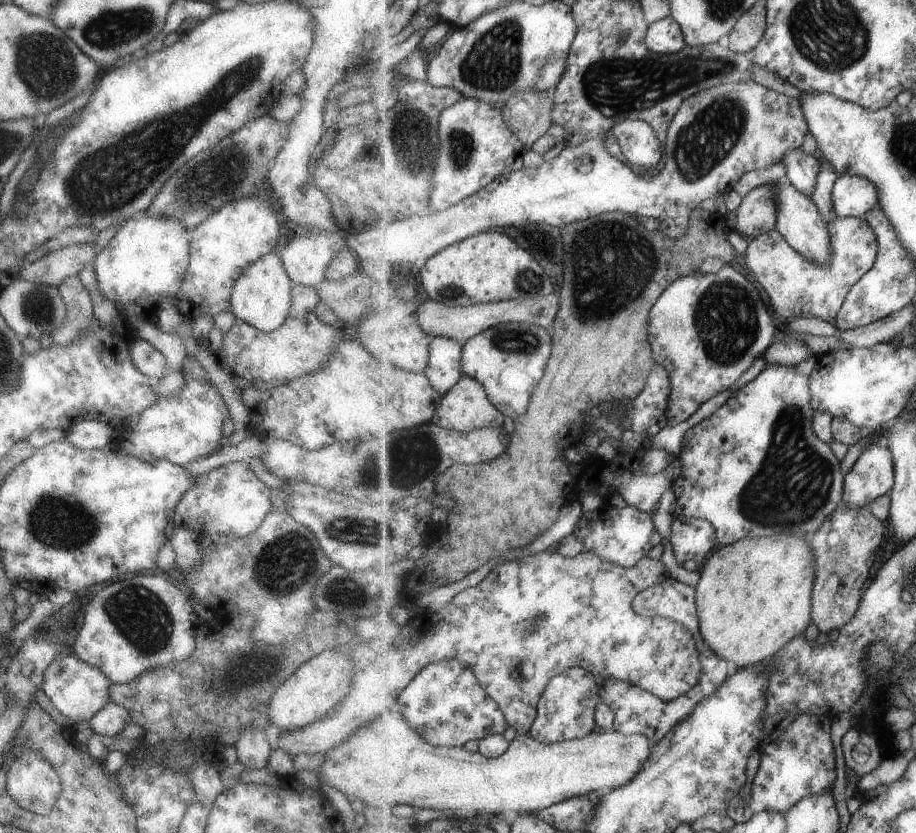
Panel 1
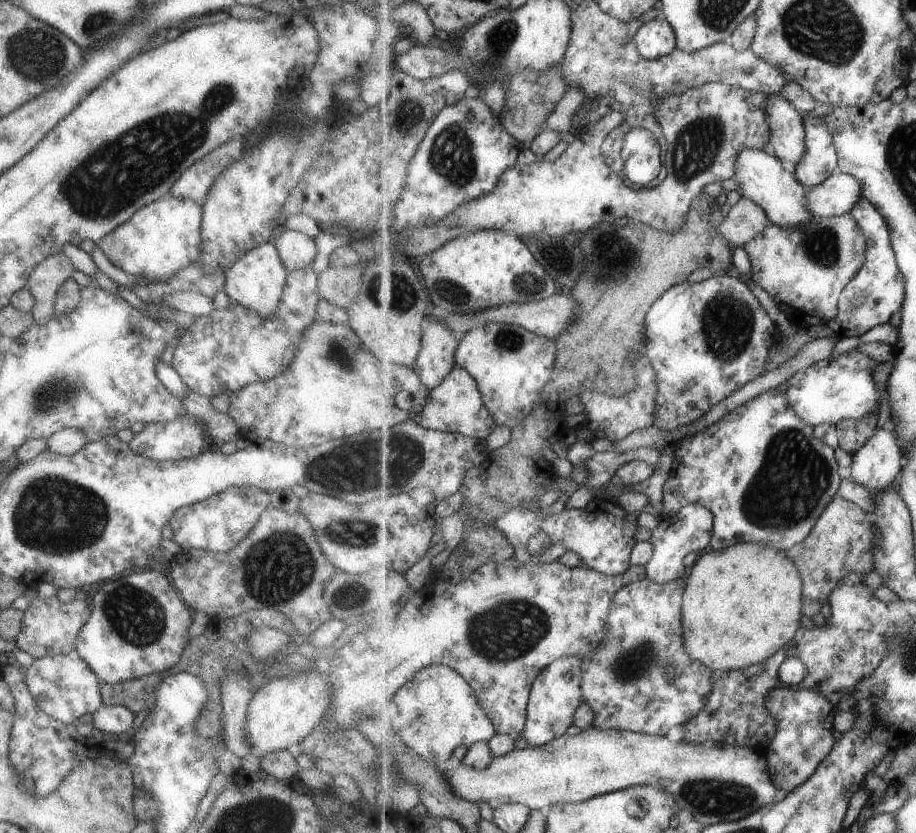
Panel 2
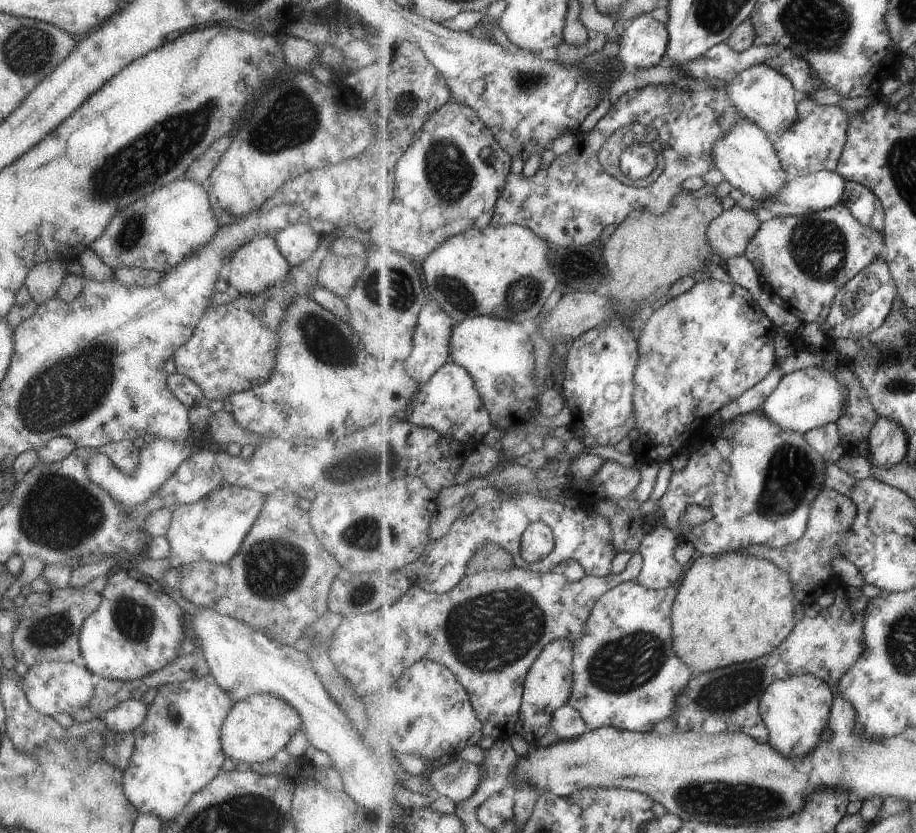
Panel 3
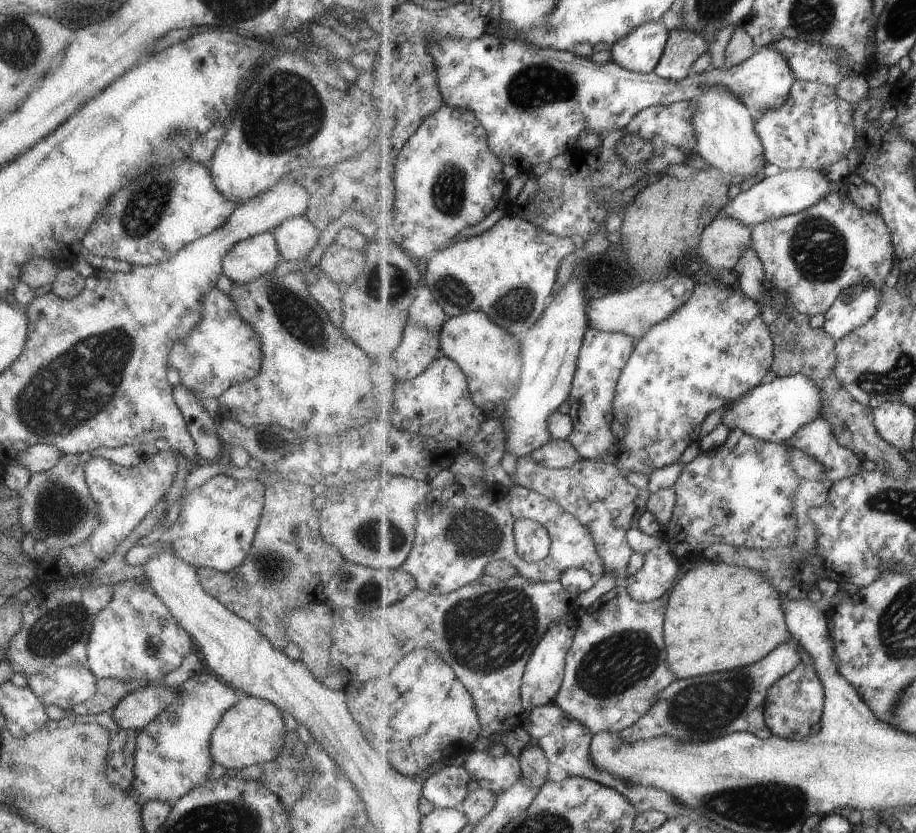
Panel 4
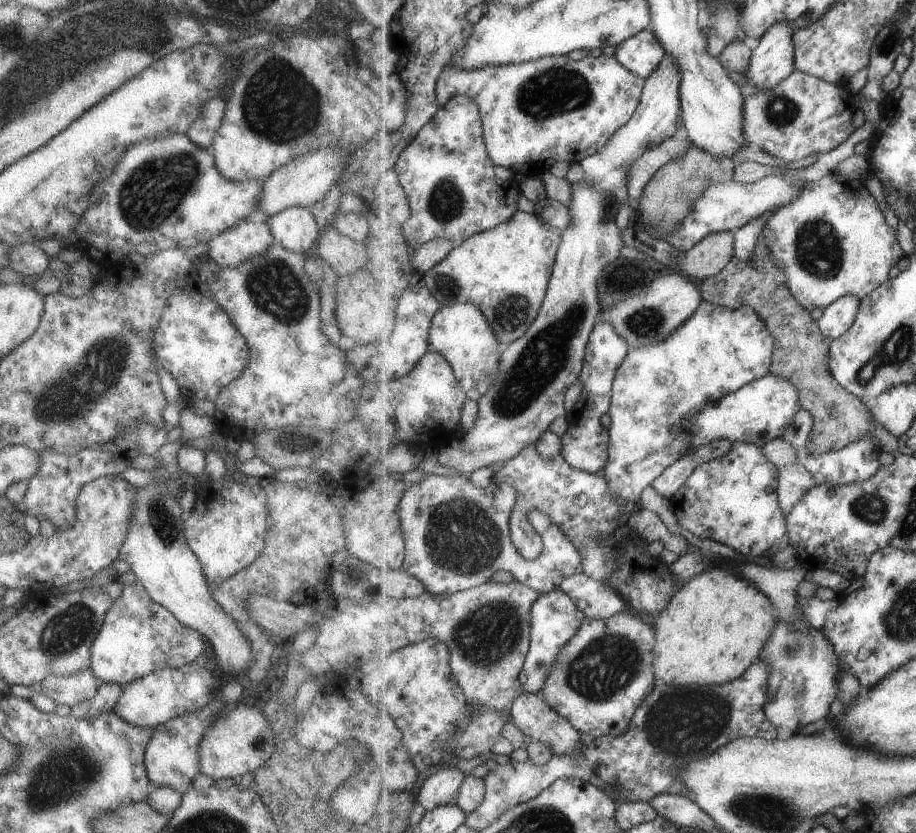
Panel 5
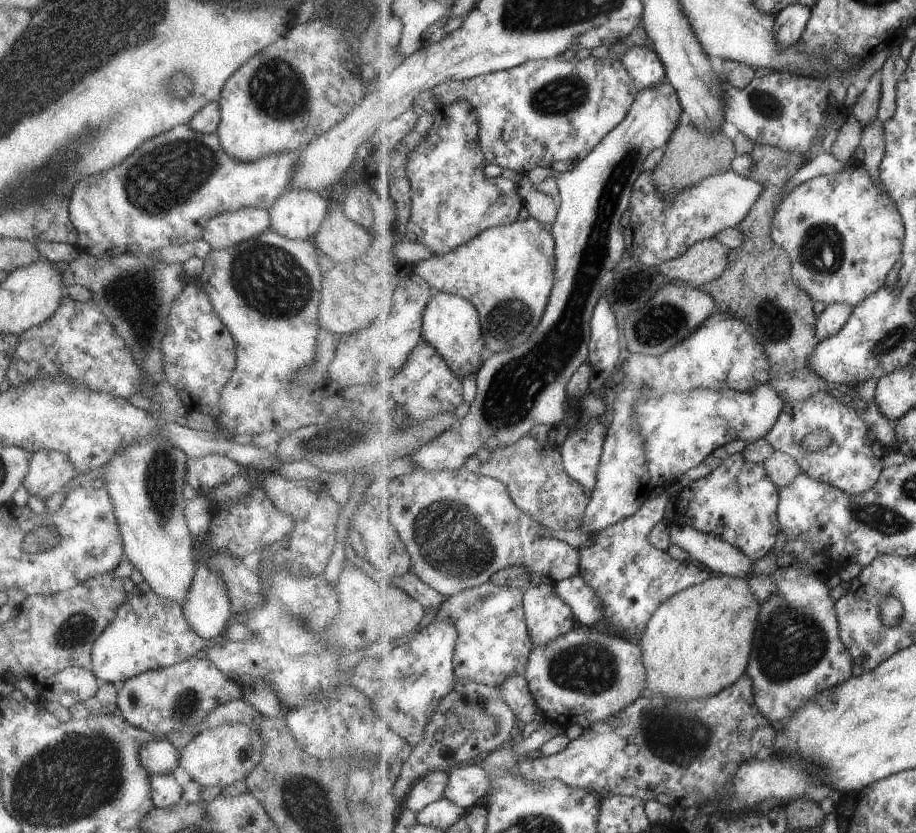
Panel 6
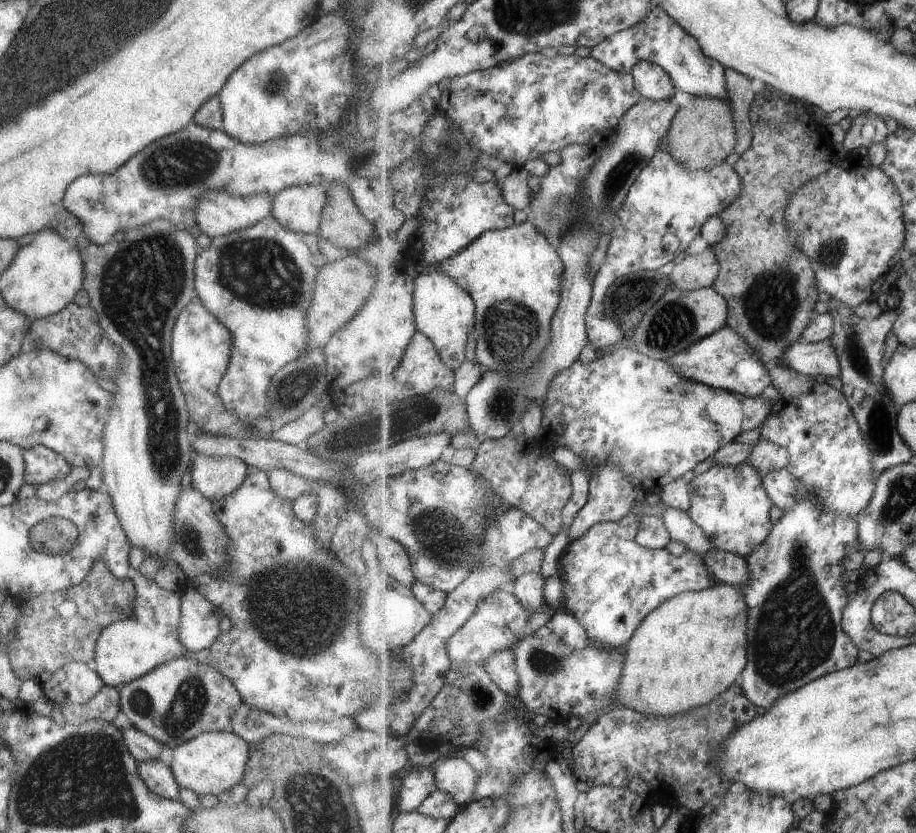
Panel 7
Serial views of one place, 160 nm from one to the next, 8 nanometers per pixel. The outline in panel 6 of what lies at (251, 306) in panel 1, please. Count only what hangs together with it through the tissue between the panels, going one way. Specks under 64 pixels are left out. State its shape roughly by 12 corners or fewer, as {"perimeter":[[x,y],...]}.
{"perimeter":[[243,207],[207,220],[202,239],[211,249],[267,230],[267,210]]}

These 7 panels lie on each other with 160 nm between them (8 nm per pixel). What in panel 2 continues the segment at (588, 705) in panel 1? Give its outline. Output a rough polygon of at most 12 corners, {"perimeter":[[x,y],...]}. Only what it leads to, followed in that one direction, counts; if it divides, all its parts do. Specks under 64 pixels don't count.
{"perimeter":[[561,657],[536,678],[523,738],[567,735],[584,702],[582,660]]}

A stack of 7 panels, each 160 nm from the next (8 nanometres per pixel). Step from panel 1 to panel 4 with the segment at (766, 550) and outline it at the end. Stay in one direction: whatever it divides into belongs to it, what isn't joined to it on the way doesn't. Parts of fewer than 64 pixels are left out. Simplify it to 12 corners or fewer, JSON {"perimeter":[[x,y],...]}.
{"perimeter":[[706,559],[672,588],[679,678],[755,664],[793,638],[761,571]]}

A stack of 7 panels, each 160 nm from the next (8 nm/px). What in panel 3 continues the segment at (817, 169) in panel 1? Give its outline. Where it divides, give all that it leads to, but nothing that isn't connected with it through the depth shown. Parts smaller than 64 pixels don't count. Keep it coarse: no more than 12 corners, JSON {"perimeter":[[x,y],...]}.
{"perimeter":[[759,65],[714,80],[772,140],[794,127],[798,95]]}

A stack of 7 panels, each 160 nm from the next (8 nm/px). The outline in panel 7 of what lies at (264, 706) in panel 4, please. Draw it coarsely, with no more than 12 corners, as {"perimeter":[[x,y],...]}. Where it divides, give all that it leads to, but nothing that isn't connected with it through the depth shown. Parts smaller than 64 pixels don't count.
{"perimeter":[[225,730],[172,748],[180,789],[218,795],[240,782],[251,747]]}

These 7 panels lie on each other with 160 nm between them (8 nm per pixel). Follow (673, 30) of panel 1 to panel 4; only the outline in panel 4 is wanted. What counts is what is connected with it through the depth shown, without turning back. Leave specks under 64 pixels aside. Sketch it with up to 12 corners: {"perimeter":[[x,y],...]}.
{"perimeter":[[661,21],[643,23],[611,46],[612,61],[653,73],[668,46]]}

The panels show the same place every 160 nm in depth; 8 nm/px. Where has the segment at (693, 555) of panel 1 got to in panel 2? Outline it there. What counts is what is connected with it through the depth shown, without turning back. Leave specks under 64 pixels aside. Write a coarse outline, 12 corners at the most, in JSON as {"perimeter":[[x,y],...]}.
{"perimeter":[[690,504],[652,530],[649,580],[679,580],[709,548],[714,514]]}

